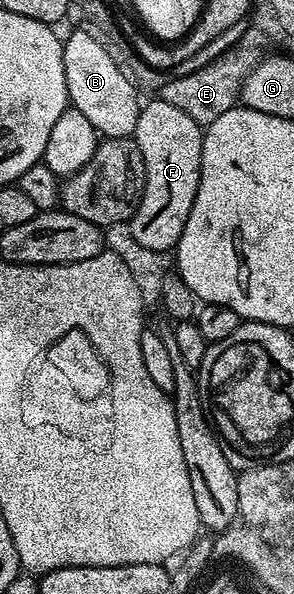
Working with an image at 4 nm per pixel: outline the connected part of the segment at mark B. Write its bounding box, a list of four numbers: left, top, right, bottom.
[62,27,140,138]

